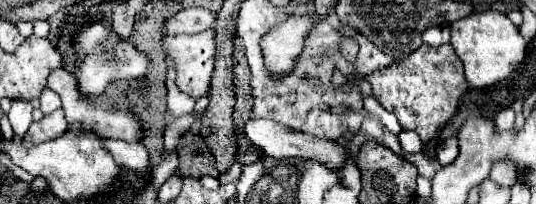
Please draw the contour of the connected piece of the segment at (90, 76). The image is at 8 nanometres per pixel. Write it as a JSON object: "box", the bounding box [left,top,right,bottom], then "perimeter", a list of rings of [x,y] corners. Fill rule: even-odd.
{"box":[73,23,147,99],"perimeter":[[[93,23],[93,25],[85,27],[75,37],[73,47],[83,49],[85,59],[83,59],[83,63],[79,63],[77,77],[79,77],[81,91],[91,99],[103,95],[105,89],[117,79],[129,79],[129,77],[137,79],[137,77],[143,77],[147,73],[147,57],[141,51],[137,51],[129,41],[121,39],[115,33],[109,33],[107,27],[101,23]]]}

